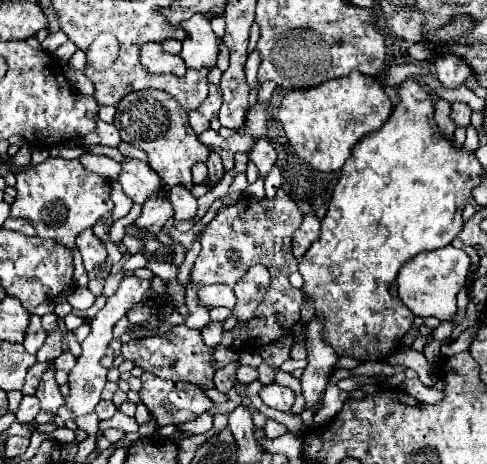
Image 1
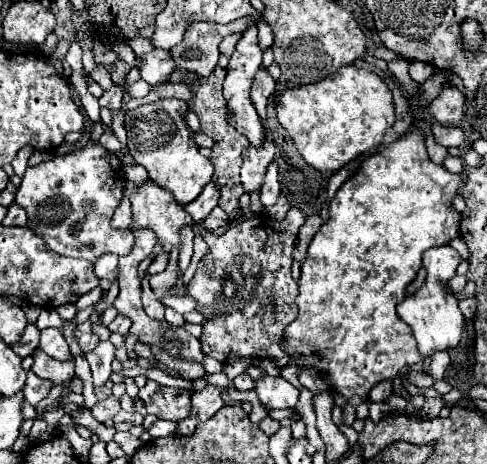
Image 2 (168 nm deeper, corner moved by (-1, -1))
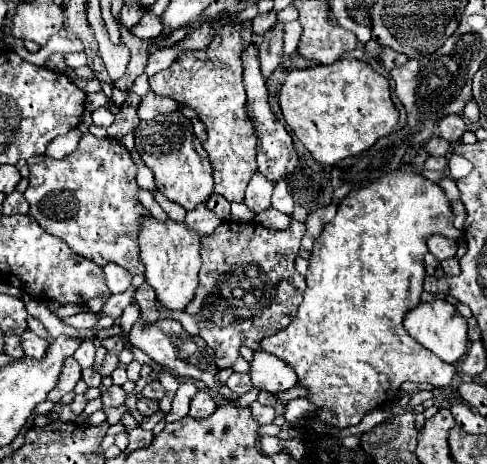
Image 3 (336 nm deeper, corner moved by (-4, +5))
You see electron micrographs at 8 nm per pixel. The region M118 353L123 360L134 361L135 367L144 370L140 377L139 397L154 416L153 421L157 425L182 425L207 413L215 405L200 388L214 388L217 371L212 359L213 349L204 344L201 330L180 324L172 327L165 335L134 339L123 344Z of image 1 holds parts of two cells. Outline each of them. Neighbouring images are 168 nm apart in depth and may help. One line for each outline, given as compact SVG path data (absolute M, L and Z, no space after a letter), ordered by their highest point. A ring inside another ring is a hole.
M186 324L172 327L165 335L154 335L134 339L123 344L119 350L120 357L126 361L134 361L135 367L172 382L184 382L199 387L215 387L213 349L204 344L201 330L191 329Z
M146 371L142 373L140 379L140 400L145 407L148 408L151 415L154 416L153 421L159 426L170 424L176 426L182 425L182 423L186 423L186 421L196 419L196 417L199 417L202 413L207 413L207 411L215 405L212 399L210 399L199 386L160 379L160 377Z

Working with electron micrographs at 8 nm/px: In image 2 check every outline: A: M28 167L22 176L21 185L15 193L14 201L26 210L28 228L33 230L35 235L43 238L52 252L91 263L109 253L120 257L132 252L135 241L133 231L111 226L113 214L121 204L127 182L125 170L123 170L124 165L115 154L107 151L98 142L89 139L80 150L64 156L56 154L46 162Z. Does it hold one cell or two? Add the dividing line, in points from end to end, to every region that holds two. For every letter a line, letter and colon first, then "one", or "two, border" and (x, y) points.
A: one

